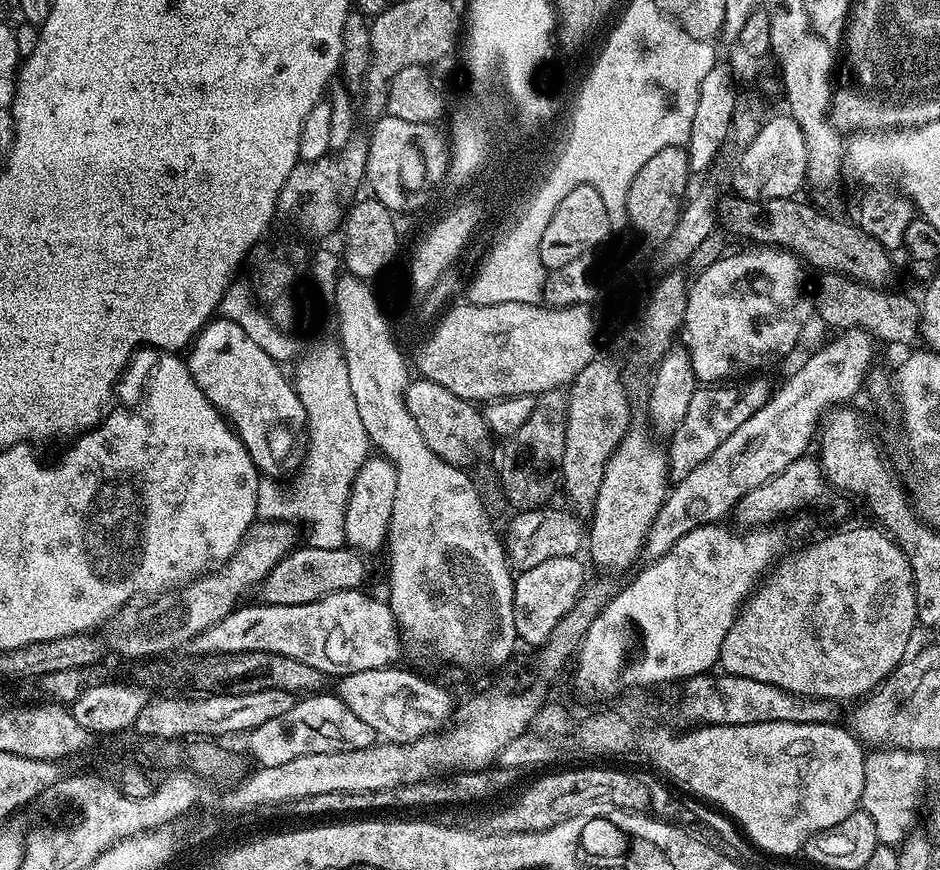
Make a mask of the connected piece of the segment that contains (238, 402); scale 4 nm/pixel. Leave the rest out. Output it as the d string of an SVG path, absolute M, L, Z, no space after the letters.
M223 318L204 325L186 359L204 396L226 417L246 446L257 472L265 477L295 473L302 460L302 448L296 445L288 420L306 421L306 410L296 393L295 383L284 377L285 369L266 354L242 326Z

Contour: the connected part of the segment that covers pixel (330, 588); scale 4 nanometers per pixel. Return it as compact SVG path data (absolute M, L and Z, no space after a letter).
M308 545L291 550L279 560L260 585L261 599L272 605L305 605L321 600L326 594L360 588L366 576L366 564L357 549L345 546L334 550Z

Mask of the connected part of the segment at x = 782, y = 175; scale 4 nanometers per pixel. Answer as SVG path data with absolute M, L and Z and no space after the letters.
M790 114L774 116L761 125L750 143L741 149L741 156L732 174L731 188L744 200L773 200L795 197L807 179L808 151L801 127Z

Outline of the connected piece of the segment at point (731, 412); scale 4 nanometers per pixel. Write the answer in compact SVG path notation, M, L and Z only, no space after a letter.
M748 380L745 384L736 382L717 382L704 384L694 390L694 398L690 398L690 407L686 409L686 418L678 422L678 426L670 433L666 451L668 454L668 478L675 482L686 478L694 466L702 466L746 418L750 418L765 404L770 395L770 387L764 380Z

